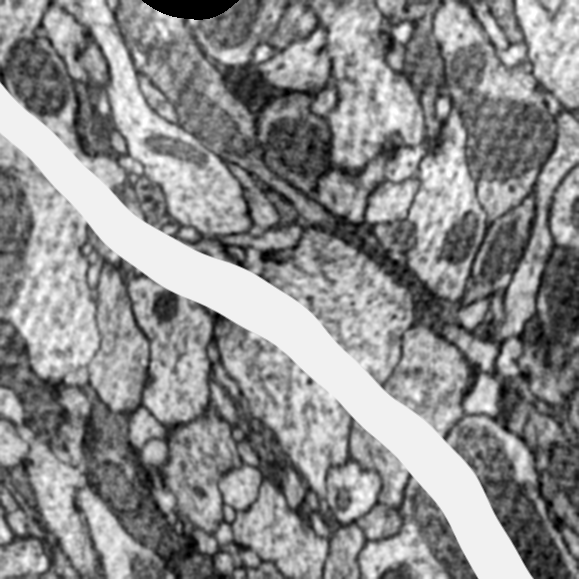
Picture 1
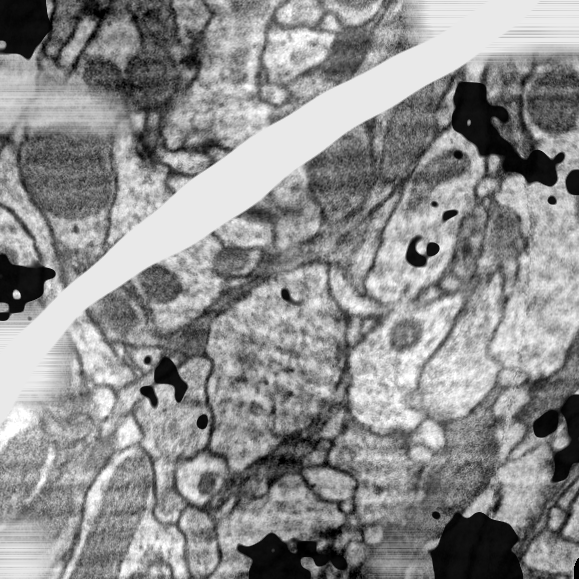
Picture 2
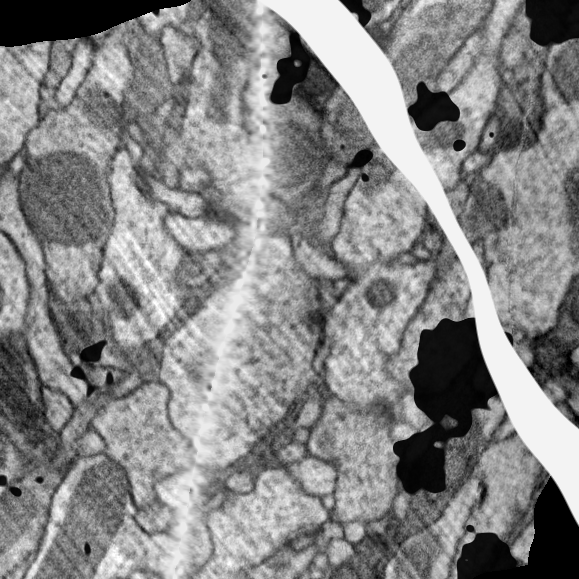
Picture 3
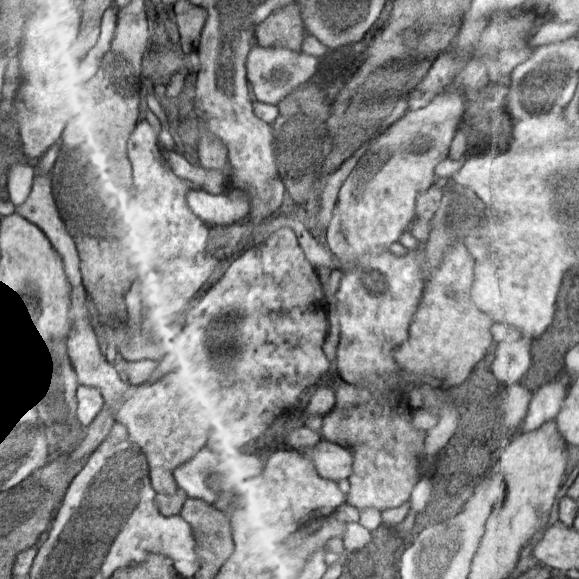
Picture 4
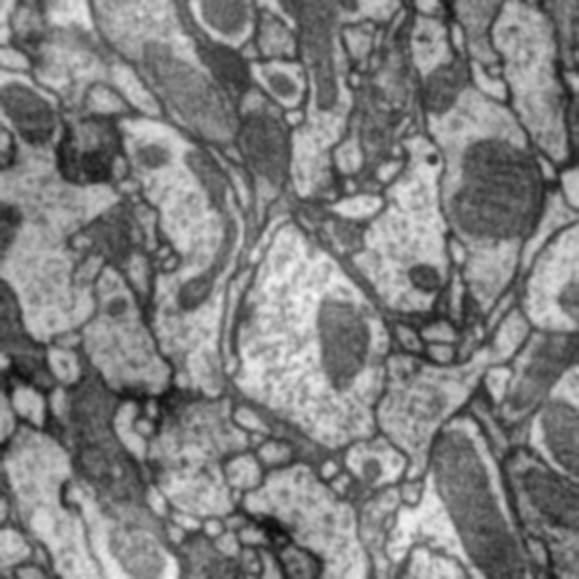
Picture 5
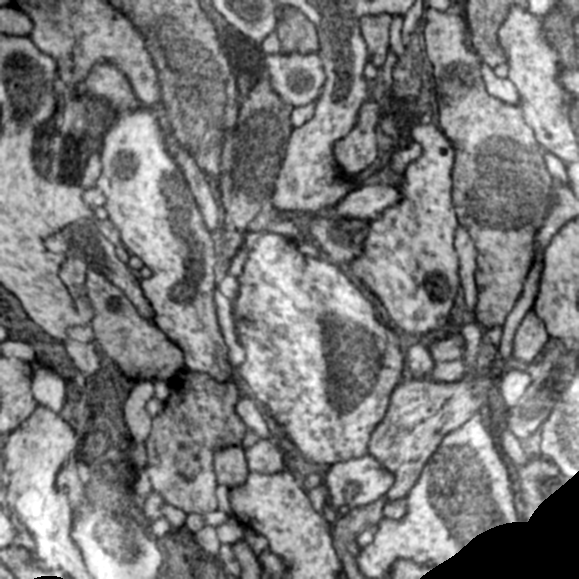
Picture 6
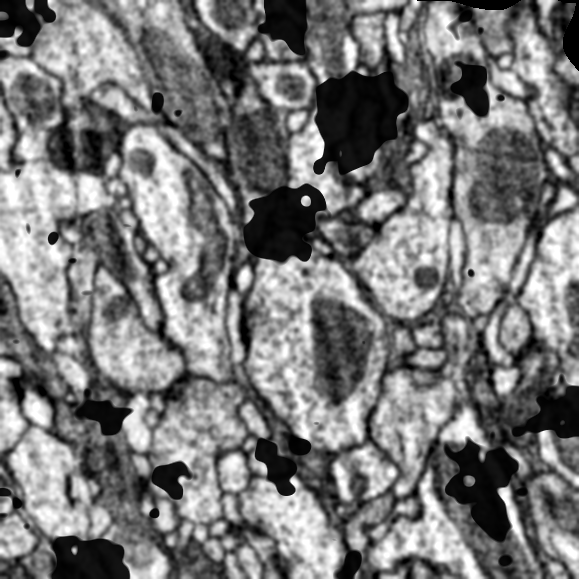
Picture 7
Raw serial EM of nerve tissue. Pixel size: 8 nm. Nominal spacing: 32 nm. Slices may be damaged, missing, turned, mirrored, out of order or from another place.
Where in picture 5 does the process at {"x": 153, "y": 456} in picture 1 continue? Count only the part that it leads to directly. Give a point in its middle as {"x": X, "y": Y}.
{"x": 144, "y": 426}

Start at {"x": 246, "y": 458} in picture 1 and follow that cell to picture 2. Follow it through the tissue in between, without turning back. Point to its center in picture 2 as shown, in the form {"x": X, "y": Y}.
{"x": 316, "y": 458}

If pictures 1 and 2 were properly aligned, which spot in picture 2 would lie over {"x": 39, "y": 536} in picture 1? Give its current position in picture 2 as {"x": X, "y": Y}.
{"x": 532, "y": 534}

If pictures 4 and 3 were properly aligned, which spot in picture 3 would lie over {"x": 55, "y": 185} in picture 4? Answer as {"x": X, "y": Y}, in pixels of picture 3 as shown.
{"x": 21, "y": 194}

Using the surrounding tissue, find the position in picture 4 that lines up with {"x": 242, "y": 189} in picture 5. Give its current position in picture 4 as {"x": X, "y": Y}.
{"x": 331, "y": 192}

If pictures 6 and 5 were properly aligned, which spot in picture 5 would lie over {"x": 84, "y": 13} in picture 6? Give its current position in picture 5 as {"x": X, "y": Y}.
{"x": 77, "y": 47}

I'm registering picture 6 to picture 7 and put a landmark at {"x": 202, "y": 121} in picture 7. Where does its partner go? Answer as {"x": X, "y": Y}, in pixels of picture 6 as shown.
{"x": 203, "y": 117}

